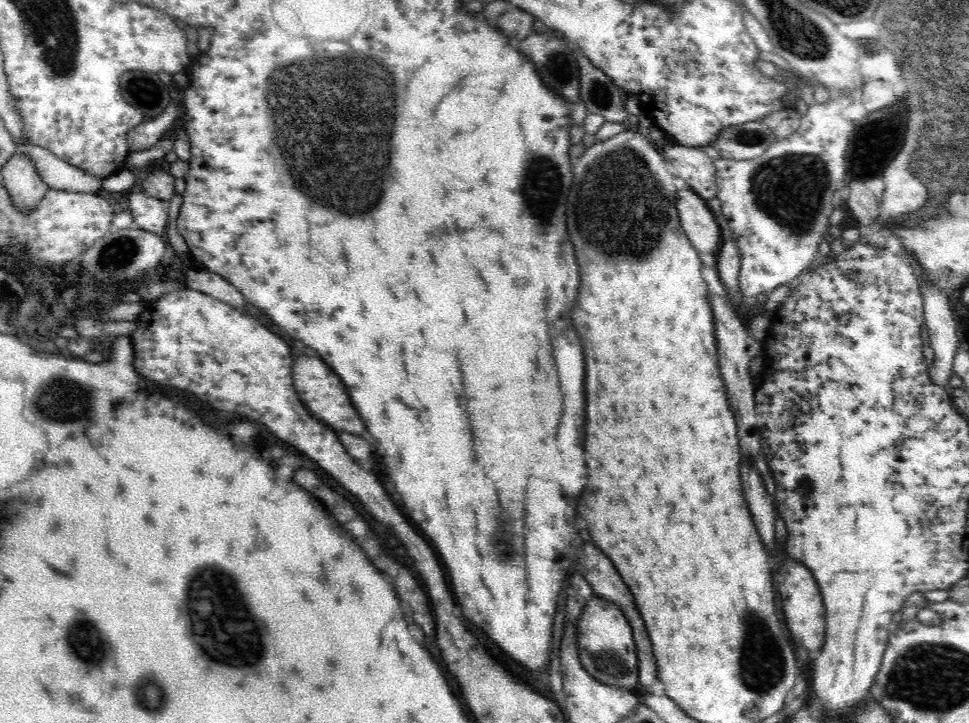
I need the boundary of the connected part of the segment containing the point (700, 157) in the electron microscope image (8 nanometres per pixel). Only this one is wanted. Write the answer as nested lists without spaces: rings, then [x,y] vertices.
[[[666,144],[664,148],[666,168],[676,177],[686,181],[689,188],[705,201],[718,194],[716,167],[713,158],[695,147]]]

